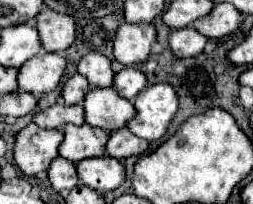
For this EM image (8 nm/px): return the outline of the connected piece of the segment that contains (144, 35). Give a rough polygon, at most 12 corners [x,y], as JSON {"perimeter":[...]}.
{"perimeter":[[120,24],[114,58],[140,64],[156,42],[152,24]]}

